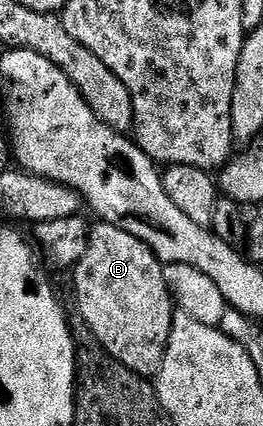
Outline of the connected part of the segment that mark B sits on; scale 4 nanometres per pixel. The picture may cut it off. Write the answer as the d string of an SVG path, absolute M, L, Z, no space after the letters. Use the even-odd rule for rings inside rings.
M99 222L91 229L91 237L85 246L81 262L73 269L75 275L75 296L79 299L79 312L82 323L87 325L95 338L95 343L103 347L110 356L130 372L144 378L154 377L165 358L169 346L169 334L177 308L172 301L171 292L167 289L164 265L133 234L121 230L116 224Z

